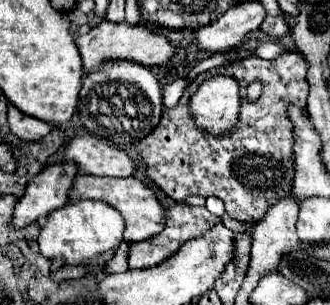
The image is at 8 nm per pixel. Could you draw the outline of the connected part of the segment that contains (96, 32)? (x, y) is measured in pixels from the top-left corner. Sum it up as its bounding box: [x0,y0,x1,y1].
[76,21,176,73]

